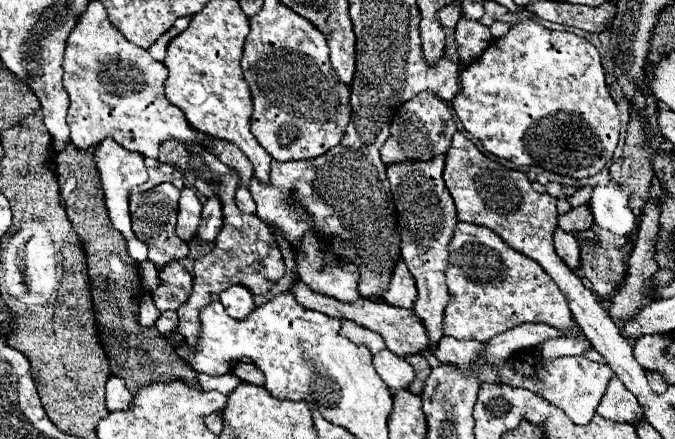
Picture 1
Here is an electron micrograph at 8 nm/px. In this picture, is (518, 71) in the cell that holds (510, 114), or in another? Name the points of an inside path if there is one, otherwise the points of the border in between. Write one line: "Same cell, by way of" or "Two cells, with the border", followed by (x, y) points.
Same cell, by way of (519, 86)

